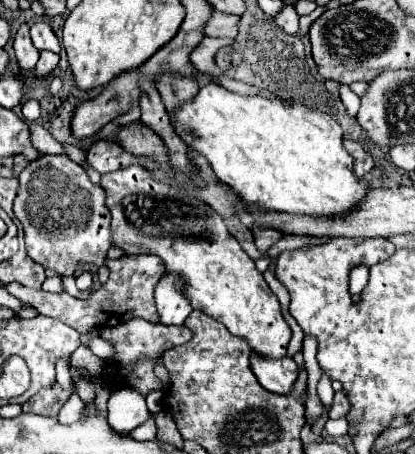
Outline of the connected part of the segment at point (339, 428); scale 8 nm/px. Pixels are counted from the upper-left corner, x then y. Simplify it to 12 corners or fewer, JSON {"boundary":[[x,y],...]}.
{"boundary":[[329,419],[325,429],[331,437],[347,435],[347,421]]}

